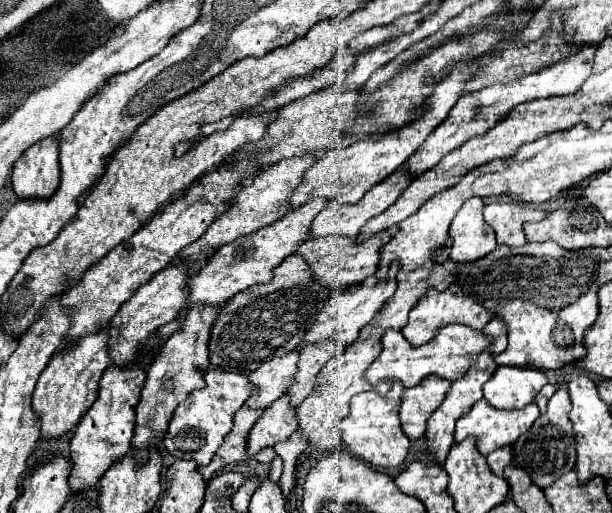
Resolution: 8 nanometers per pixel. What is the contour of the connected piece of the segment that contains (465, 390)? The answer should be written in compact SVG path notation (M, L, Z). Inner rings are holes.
M492 318L492 322L490 322L482 332L494 338L494 340L492 340L492 346L490 346L486 352L480 354L480 358L472 364L472 368L468 370L468 374L466 374L464 378L452 382L452 390L448 392L448 398L440 404L440 408L432 414L432 418L428 418L428 426L426 426L426 438L428 438L428 440L426 440L426 452L428 452L428 454L432 456L432 460L434 460L436 464L440 464L440 466L442 466L442 462L446 460L450 446L454 444L454 424L456 424L456 420L462 418L464 414L468 414L470 408L472 408L478 400L482 400L482 386L484 386L484 382L494 374L494 370L498 368L496 362L494 362L494 358L496 358L500 352L506 350L506 324L500 322L500 318Z

